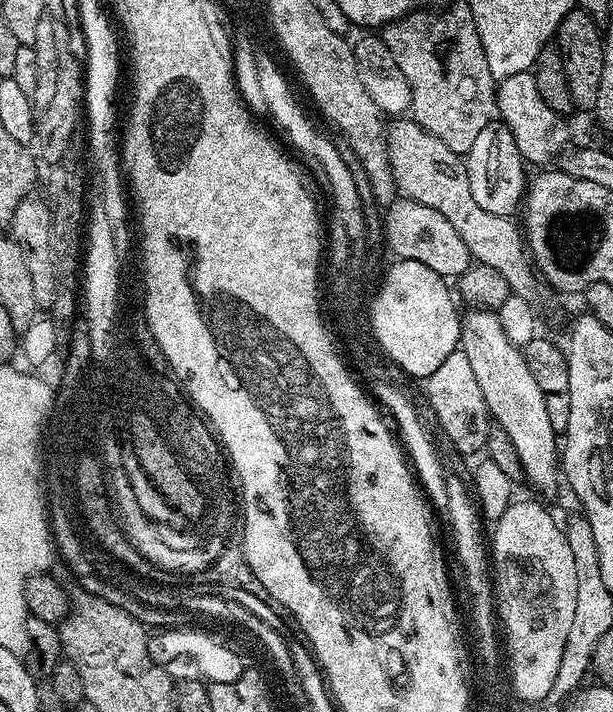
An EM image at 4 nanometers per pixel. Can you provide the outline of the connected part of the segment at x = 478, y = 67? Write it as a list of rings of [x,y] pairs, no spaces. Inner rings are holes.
[[[464,2],[464,4],[456,4],[453,8],[448,8],[445,12],[424,12],[425,10],[413,10],[406,16],[401,16],[398,20],[393,20],[390,24],[383,25],[382,37],[389,47],[390,53],[394,56],[394,60],[398,64],[404,80],[409,84],[409,90],[412,91],[412,105],[410,109],[411,119],[415,120],[417,124],[421,124],[423,128],[430,134],[434,134],[434,138],[438,138],[442,142],[446,142],[446,146],[454,152],[461,154],[467,154],[472,147],[476,144],[476,139],[484,132],[484,127],[491,122],[492,116],[497,115],[496,111],[496,77],[490,74],[490,66],[486,62],[486,54],[484,53],[484,47],[482,46],[482,38],[478,34],[476,29],[476,23],[472,17],[471,3]]]

